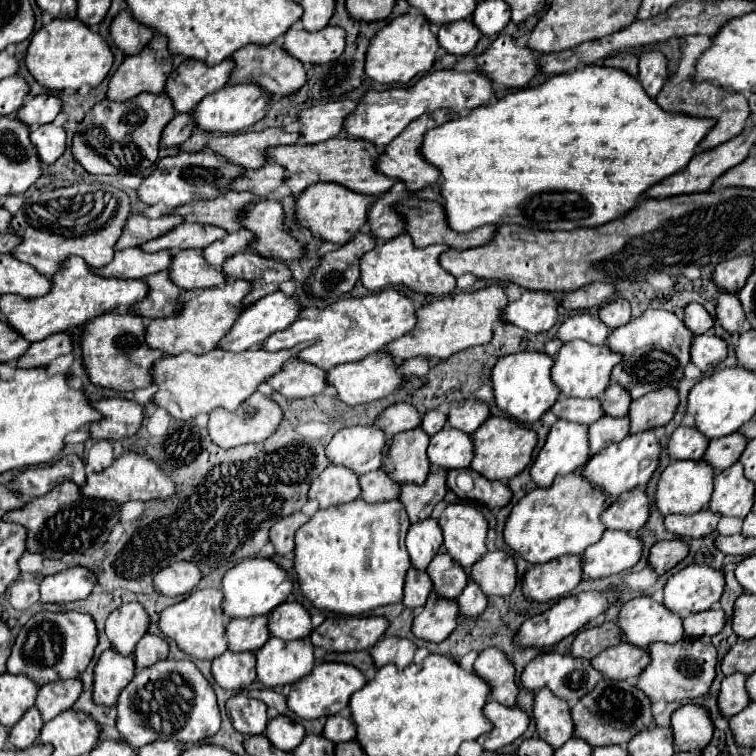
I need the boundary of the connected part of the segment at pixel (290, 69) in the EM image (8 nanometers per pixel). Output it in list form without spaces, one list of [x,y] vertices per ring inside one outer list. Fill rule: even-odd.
[[[247,45],[245,49],[239,49],[231,61],[235,61],[235,67],[231,71],[229,83],[237,85],[237,83],[255,83],[261,89],[265,89],[271,95],[277,97],[287,97],[293,95],[295,91],[299,91],[305,85],[305,69],[301,65],[301,61],[289,57],[279,45],[267,45],[267,47],[259,47],[259,45]]]

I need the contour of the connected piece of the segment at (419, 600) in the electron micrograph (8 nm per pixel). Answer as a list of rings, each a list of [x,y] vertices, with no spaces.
[[[409,569],[405,579],[405,593],[403,593],[403,605],[409,609],[419,609],[425,605],[427,597],[431,593],[431,579],[425,571]]]

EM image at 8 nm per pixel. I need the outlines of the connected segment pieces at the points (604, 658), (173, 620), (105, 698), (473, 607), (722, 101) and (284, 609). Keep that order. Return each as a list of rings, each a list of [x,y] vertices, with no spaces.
[[[619,643],[605,649],[601,655],[591,659],[591,665],[605,677],[613,681],[628,680],[637,682],[641,671],[649,663],[647,649]]]
[[[195,589],[187,599],[163,609],[159,617],[159,629],[163,637],[173,641],[191,659],[213,661],[215,657],[227,651],[227,639],[225,639],[227,617],[221,611],[221,599],[223,597],[219,589]]]
[[[107,649],[95,665],[93,701],[97,705],[115,705],[123,687],[133,679],[133,657],[123,657],[113,649]]]
[[[469,581],[467,587],[463,589],[463,593],[457,597],[457,605],[459,605],[459,613],[463,617],[477,617],[485,611],[487,597],[481,593],[481,589],[473,581]]]
[[[669,77],[655,101],[665,111],[671,111],[671,113],[687,113],[687,115],[697,115],[697,117],[713,117],[717,121],[717,125],[701,141],[701,149],[713,149],[713,147],[729,141],[729,137],[739,135],[743,131],[743,127],[745,127],[747,117],[749,117],[749,105],[747,105],[747,97],[745,95],[729,93],[727,89],[715,87],[709,81],[701,81],[701,85],[693,85],[691,77],[687,77],[681,83],[673,83],[673,77]]]
[[[297,601],[281,603],[267,615],[267,619],[269,619],[267,627],[271,637],[277,637],[281,641],[295,641],[309,637],[313,629],[307,609]]]

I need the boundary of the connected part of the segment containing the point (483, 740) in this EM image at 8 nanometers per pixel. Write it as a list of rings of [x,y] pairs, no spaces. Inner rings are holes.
[[[489,701],[483,709],[485,717],[491,721],[493,729],[477,739],[485,751],[497,751],[517,737],[521,737],[529,727],[529,717],[519,707],[505,707],[495,701]]]

